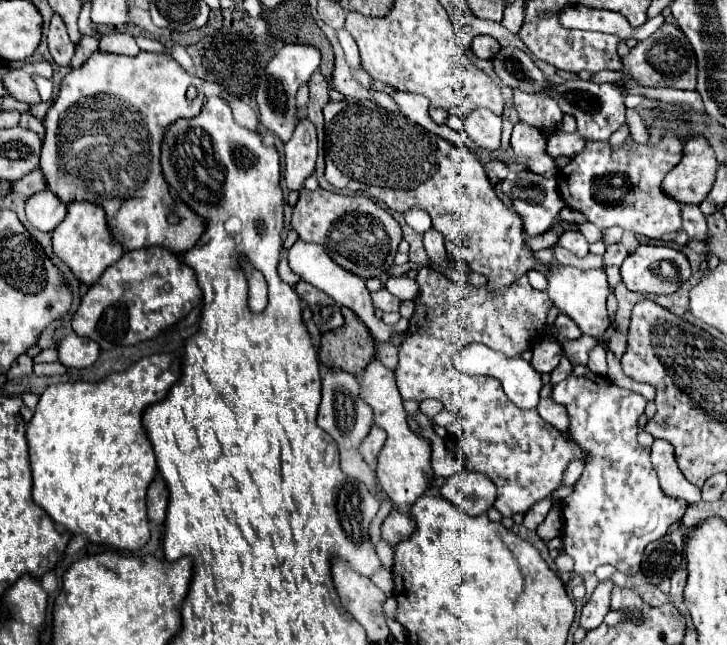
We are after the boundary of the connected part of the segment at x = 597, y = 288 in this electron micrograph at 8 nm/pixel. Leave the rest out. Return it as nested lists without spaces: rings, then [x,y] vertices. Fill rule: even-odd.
[[[552,265],[552,271],[548,273],[548,297],[550,301],[560,309],[560,313],[568,315],[584,335],[590,335],[598,339],[600,343],[608,343],[608,337],[604,337],[606,329],[610,327],[610,317],[606,311],[606,299],[608,299],[610,287],[604,269],[576,269],[576,267],[564,267],[564,265]]]

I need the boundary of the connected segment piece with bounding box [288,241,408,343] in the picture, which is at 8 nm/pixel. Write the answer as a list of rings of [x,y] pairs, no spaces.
[[[296,241],[288,251],[288,261],[290,261],[292,271],[298,273],[304,281],[318,287],[326,295],[330,295],[338,305],[344,305],[344,307],[350,307],[352,311],[356,311],[356,315],[360,315],[360,319],[368,325],[368,329],[376,337],[376,341],[382,343],[390,341],[392,335],[404,335],[408,331],[408,319],[400,319],[396,325],[386,325],[380,317],[376,317],[370,291],[366,289],[364,281],[358,275],[354,275],[354,273],[346,271],[346,269],[340,269],[340,265],[336,265],[328,257],[328,253],[324,253],[324,249],[320,249],[320,245]]]

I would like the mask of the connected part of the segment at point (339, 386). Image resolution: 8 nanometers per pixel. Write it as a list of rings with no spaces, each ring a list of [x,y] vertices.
[[[326,367],[322,373],[322,403],[318,407],[318,427],[322,427],[338,445],[340,451],[340,467],[348,477],[358,479],[368,485],[372,493],[376,485],[376,475],[370,469],[370,465],[360,457],[358,447],[362,439],[368,435],[368,429],[372,427],[372,409],[362,401],[360,397],[360,385],[356,381],[356,375],[344,371],[344,369],[332,369]]]

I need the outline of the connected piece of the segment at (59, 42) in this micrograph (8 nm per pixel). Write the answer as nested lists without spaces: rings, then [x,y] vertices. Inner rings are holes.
[[[54,13],[52,23],[50,23],[48,49],[50,49],[52,59],[58,65],[70,65],[70,59],[74,57],[76,45],[70,41],[70,37],[66,33],[66,25],[64,25],[64,21],[62,21],[62,17],[58,13]]]

